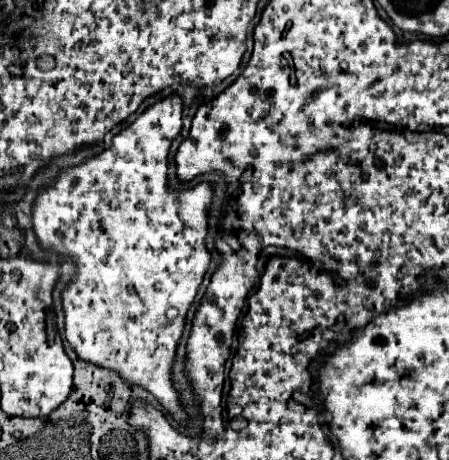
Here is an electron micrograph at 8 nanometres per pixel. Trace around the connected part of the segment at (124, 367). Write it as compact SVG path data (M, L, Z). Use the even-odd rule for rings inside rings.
M172 94L168 98L158 100L156 104L152 104L146 112L142 112L138 116L138 120L134 120L134 124L130 124L128 128L124 128L122 132L118 132L118 136L112 138L112 146L102 150L98 156L88 158L84 164L80 166L72 166L72 168L62 168L58 172L58 176L44 188L38 190L38 196L32 204L32 226L34 226L34 234L38 238L38 244L44 250L52 250L60 256L66 256L68 260L72 260L76 272L72 276L72 280L66 284L66 288L62 290L62 310L66 316L66 340L72 346L72 350L78 354L78 358L82 358L84 362L92 362L96 366L102 366L106 370L118 372L120 378L128 384L128 386L140 386L144 390L148 390L150 394L156 396L156 400L162 404L162 408L182 426L190 424L190 416L186 412L186 408L180 404L180 392L176 390L176 384L172 380L172 364L176 358L176 348L178 348L178 340L180 334L184 332L184 320L186 314L190 310L190 304L196 298L196 290L202 284L202 276L206 274L206 268L202 268L202 260L212 260L208 248L206 248L206 234L208 234L208 212L212 206L212 184L202 182L196 184L194 188L188 190L170 190L168 188L168 150L172 140L180 134L182 130L182 100L178 94Z

